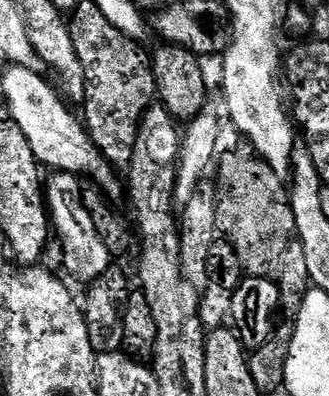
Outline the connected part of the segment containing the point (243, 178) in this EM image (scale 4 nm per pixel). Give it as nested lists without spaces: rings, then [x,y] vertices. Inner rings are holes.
[[[250,145],[235,147],[221,159],[222,155],[217,163],[219,179],[215,189],[218,234],[233,245],[248,276],[266,276],[270,272],[267,270],[278,264],[287,246],[296,238],[288,188]]]

